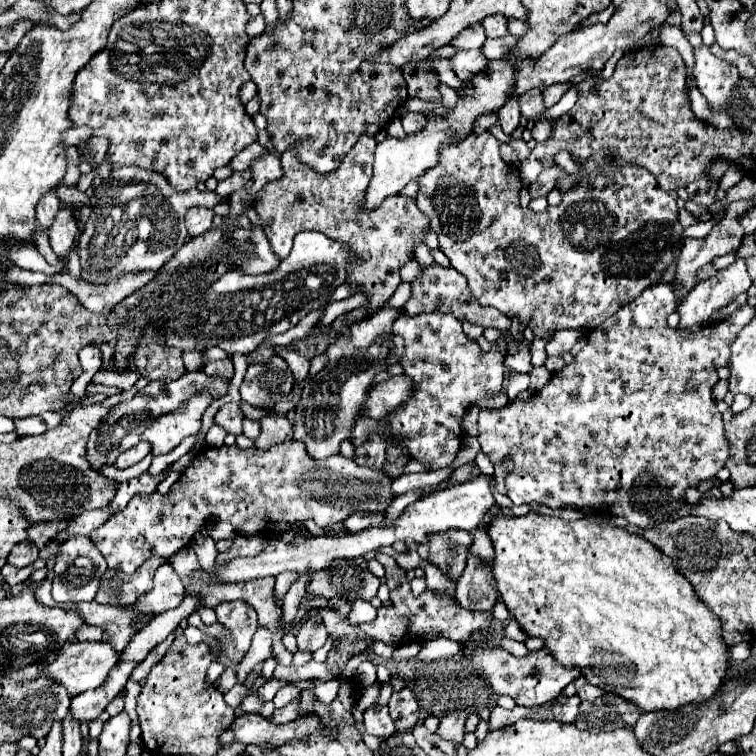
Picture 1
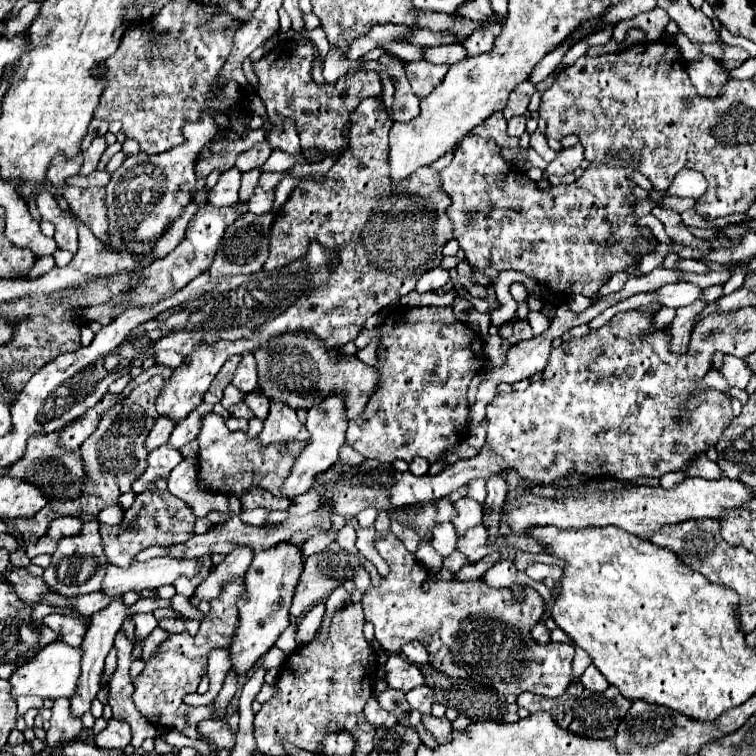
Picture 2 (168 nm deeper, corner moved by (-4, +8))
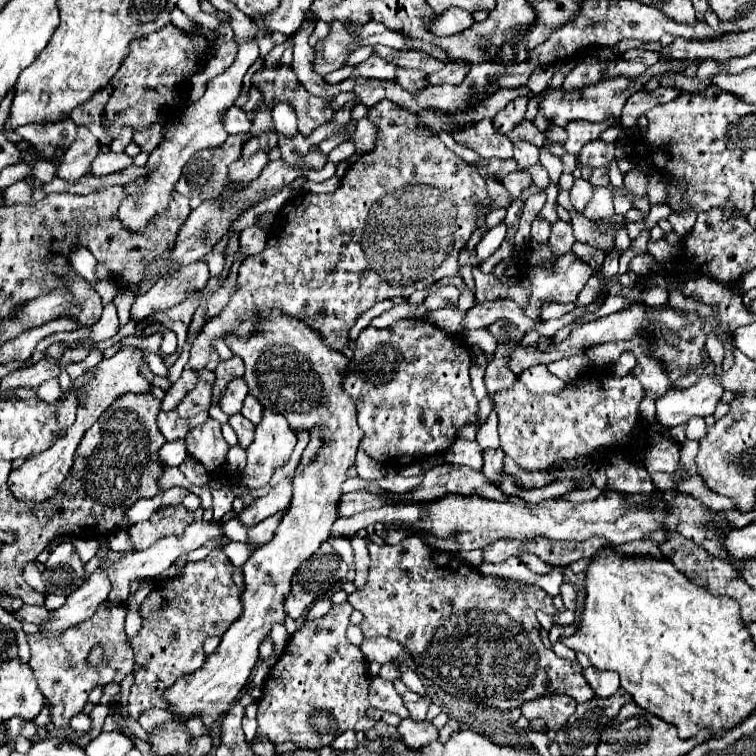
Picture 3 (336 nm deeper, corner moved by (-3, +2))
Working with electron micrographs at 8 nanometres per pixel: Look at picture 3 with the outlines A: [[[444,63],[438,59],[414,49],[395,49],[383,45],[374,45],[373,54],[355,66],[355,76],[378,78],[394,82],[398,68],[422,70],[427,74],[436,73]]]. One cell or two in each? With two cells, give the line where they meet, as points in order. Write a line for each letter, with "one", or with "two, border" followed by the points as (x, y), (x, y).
A: two, border (373, 53), (386, 59), (398, 67)

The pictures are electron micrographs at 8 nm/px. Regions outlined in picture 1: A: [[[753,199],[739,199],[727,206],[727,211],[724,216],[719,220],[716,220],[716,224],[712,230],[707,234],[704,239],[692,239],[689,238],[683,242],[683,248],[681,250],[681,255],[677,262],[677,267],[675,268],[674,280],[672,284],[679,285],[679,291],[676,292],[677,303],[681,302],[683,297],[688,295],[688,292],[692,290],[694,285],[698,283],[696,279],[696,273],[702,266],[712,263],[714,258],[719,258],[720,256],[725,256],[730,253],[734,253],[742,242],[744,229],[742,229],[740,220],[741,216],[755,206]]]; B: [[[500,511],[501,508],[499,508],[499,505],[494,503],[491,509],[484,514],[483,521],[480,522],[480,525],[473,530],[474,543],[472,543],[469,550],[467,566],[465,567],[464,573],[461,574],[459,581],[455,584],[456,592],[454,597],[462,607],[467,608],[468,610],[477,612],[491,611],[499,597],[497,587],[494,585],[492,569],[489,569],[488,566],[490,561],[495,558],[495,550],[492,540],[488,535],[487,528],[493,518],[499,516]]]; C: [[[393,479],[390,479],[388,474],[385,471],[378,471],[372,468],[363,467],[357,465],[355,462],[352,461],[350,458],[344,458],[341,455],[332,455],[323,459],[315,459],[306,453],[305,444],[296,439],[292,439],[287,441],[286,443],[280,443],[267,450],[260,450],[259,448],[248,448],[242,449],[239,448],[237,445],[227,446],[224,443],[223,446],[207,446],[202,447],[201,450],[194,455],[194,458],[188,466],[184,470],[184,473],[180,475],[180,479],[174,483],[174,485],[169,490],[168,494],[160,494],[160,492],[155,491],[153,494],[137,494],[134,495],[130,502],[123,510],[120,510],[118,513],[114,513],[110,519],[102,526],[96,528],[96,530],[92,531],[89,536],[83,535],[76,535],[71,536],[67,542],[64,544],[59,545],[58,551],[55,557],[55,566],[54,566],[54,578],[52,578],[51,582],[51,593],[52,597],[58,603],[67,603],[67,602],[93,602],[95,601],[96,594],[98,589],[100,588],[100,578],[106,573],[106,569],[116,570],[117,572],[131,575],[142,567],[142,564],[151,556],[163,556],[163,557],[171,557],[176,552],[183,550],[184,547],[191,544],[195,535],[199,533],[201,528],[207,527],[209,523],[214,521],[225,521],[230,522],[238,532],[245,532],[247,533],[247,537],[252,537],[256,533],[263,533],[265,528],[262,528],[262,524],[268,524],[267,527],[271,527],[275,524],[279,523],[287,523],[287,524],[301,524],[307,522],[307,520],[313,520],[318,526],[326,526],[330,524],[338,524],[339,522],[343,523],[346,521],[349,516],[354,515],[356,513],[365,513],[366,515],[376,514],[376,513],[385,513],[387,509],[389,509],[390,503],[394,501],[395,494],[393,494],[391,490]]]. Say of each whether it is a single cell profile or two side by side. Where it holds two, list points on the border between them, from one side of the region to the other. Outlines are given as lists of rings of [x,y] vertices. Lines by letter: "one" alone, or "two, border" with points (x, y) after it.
A: one
B: one
C: two, border (89, 536), (89, 539), (104, 558), (108, 568)

